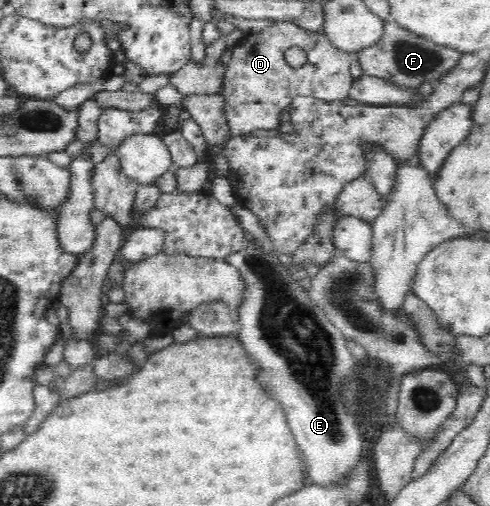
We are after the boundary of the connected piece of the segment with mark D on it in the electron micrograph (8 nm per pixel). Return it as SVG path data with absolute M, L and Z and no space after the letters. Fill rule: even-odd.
M277 20L273 25L263 27L259 33L247 33L233 47L227 57L222 96L225 98L225 114L231 126L231 137L250 135L255 129L277 128L281 122L280 116L291 100L297 96L314 97L323 101L337 101L348 97L354 77L351 76L349 66L355 61L353 54L333 47L322 30L308 30L291 21ZM297 47L305 51L305 64L293 68L285 60L285 51Z

